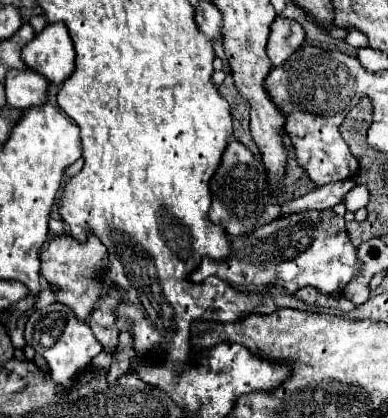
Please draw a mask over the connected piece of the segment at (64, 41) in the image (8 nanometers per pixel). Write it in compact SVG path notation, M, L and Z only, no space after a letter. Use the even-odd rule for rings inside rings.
M49 24L23 48L21 58L51 84L63 84L75 70L75 50L65 24Z

